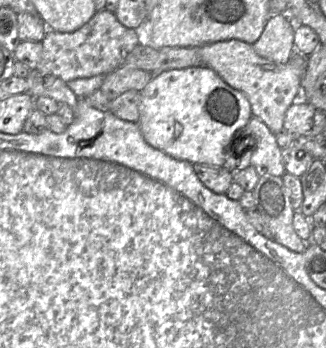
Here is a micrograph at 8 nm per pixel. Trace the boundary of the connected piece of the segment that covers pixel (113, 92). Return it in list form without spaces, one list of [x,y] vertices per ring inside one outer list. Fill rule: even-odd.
[[[121,66],[106,75],[100,91],[112,101],[126,91],[142,91],[152,77],[153,73]]]

